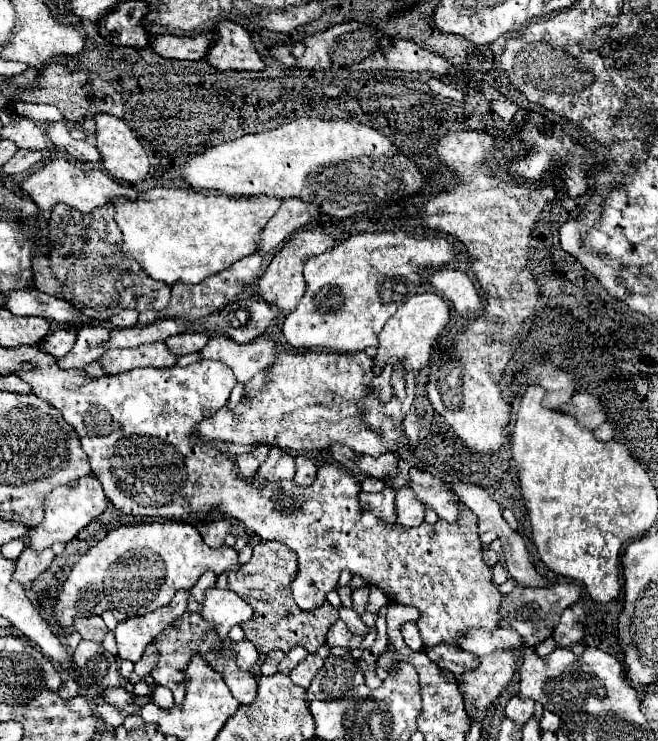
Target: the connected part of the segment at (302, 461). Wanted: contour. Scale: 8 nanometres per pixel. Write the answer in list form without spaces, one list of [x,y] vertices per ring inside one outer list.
[[[296,455],[296,475],[294,479],[300,483],[300,485],[310,485],[314,481],[314,475],[318,471],[318,465],[312,457],[306,457],[306,455]]]

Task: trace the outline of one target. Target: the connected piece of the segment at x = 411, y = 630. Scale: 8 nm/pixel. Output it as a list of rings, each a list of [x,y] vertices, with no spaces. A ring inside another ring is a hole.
[[[408,621],[402,625],[402,637],[404,637],[404,643],[412,649],[412,651],[422,651],[422,639],[420,639],[420,631],[416,627],[416,623]]]

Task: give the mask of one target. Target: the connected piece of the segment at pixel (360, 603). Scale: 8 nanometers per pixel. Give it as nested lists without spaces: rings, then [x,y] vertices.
[[[360,587],[352,593],[352,599],[354,599],[354,605],[356,605],[356,611],[362,613],[366,609],[366,603],[368,603],[368,587]]]

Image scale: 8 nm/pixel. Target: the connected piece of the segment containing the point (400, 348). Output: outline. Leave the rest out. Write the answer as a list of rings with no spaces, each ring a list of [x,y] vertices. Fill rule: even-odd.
[[[422,293],[422,295],[414,295],[408,301],[404,301],[402,307],[396,311],[396,315],[392,315],[386,321],[384,329],[380,331],[376,365],[384,367],[386,363],[392,363],[394,359],[402,359],[402,363],[406,365],[406,371],[414,367],[412,363],[416,363],[416,371],[428,369],[434,345],[440,339],[442,329],[450,321],[450,311],[452,311],[452,305],[436,293]]]

